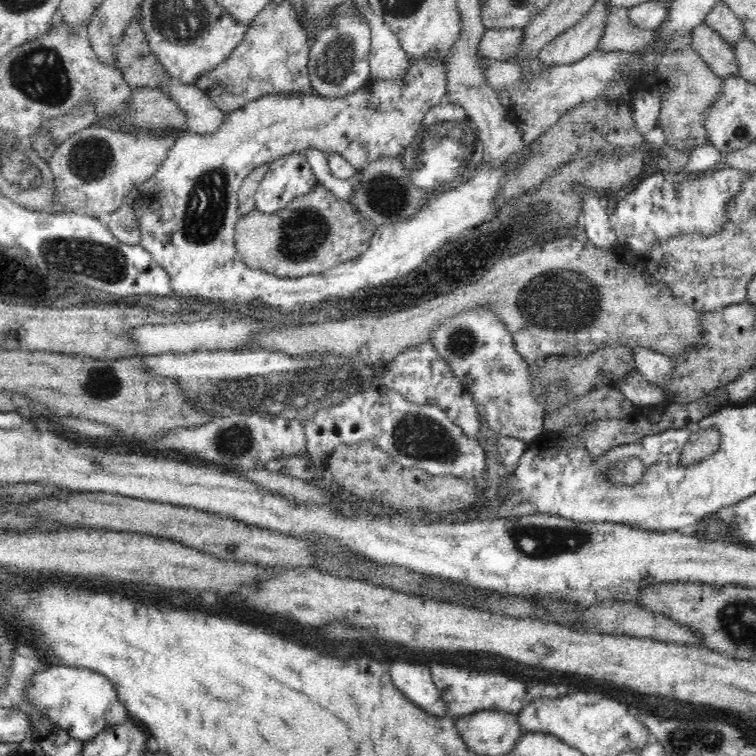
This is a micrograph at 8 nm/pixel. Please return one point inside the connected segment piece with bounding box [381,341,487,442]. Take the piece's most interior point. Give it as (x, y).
(422, 377)

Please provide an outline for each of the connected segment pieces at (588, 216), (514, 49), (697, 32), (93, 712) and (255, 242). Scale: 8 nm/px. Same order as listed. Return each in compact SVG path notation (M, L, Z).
M582 188L581 214L584 215L584 230L593 245L610 249L617 242L615 230L608 221L605 202L592 189Z
M486 29L478 53L489 60L512 59L522 52L524 29Z
M705 22L692 31L691 46L716 76L723 79L739 76L734 46Z
M50 666L46 671L32 676L24 699L34 703L40 713L61 726L72 738L84 742L104 730L112 730L113 726L123 723L129 716L126 707L118 700L118 691L112 682L87 668Z
M314 186L308 194L294 198L284 210L276 213L258 209L239 216L235 228L235 247L243 267L274 274L278 278L299 278L306 274L322 274L366 252L374 228L359 218L356 207L337 198L332 191Z

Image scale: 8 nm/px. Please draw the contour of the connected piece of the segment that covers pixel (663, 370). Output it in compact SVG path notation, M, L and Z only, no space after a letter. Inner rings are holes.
M635 347L632 349L637 370L647 382L660 388L664 386L674 370L674 361L658 351L650 351L648 348Z

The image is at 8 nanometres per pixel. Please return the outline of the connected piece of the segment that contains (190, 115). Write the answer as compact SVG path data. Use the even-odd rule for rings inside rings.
M168 75L168 80L164 80L158 88L186 113L186 131L194 134L214 134L214 130L222 126L226 114L195 84L182 84Z

